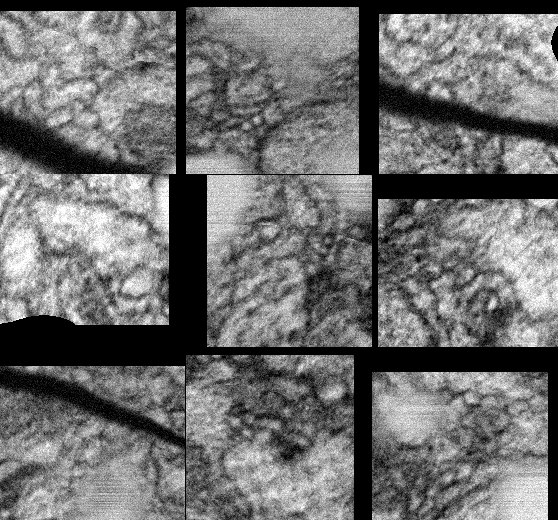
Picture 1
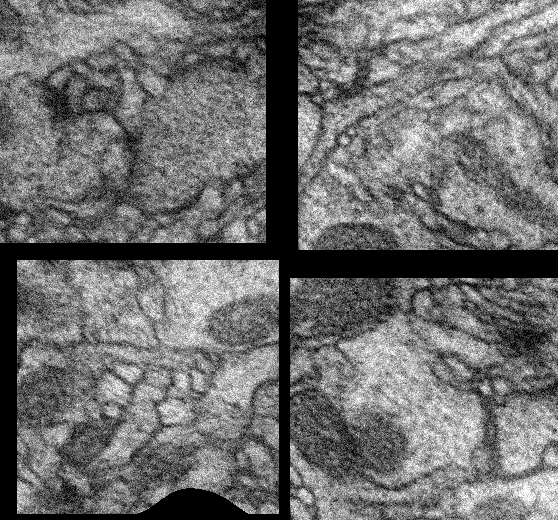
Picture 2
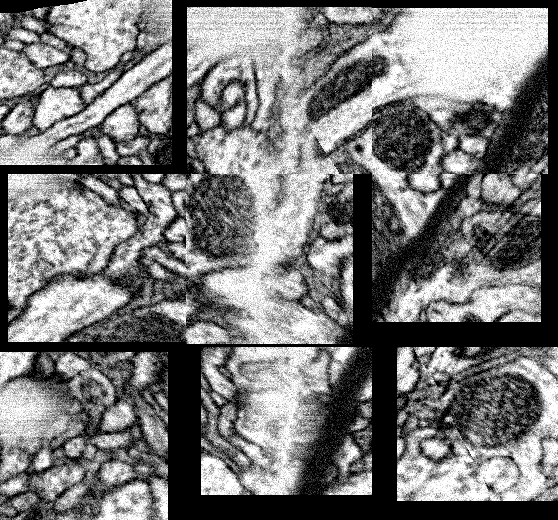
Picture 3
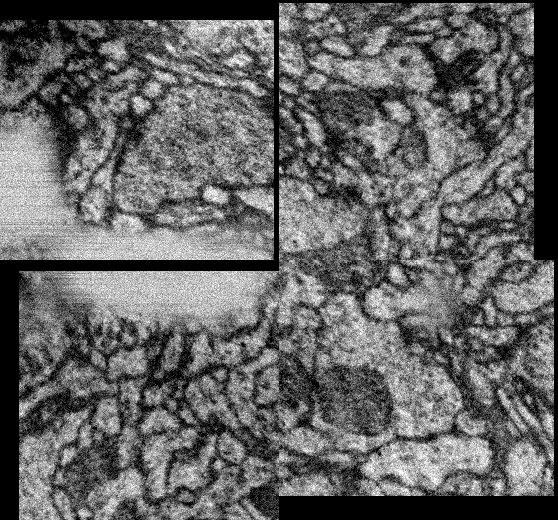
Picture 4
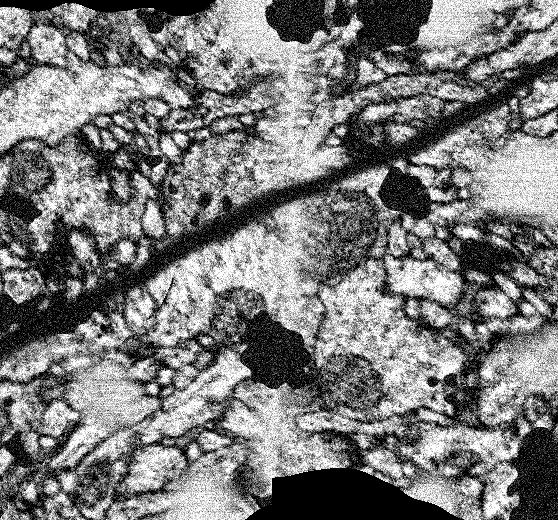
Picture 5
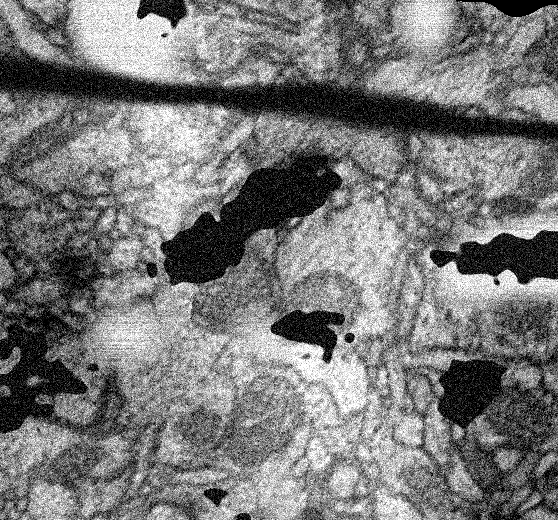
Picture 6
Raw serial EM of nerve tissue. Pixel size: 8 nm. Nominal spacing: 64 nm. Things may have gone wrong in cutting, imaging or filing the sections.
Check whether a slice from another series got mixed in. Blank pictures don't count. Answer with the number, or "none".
3

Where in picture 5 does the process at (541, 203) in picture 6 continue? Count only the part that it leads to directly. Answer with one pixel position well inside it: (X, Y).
(5, 259)

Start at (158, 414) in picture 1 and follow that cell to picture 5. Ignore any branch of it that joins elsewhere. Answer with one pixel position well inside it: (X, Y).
(186, 375)

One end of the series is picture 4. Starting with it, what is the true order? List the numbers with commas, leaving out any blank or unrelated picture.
4, 1, 5, 2, 6

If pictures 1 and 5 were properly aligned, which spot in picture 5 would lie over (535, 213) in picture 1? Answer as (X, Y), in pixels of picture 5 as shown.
(57, 64)

